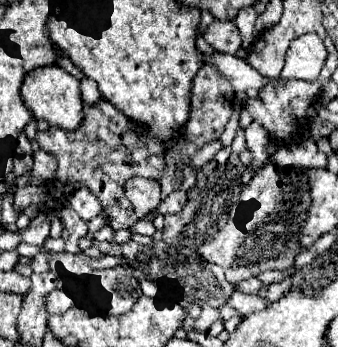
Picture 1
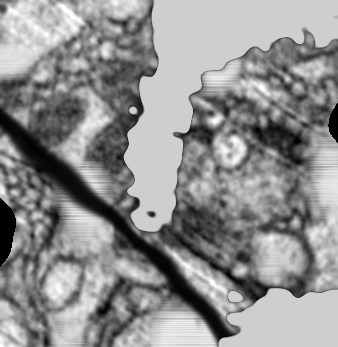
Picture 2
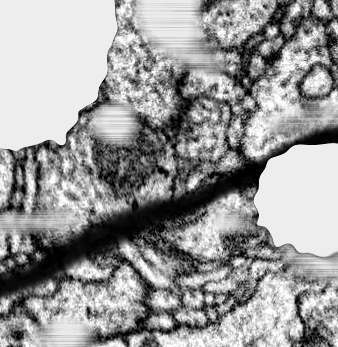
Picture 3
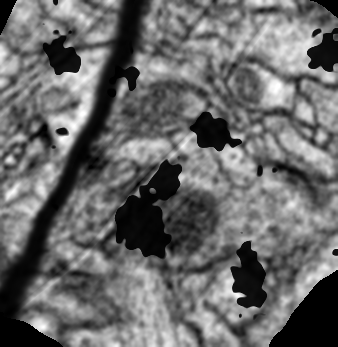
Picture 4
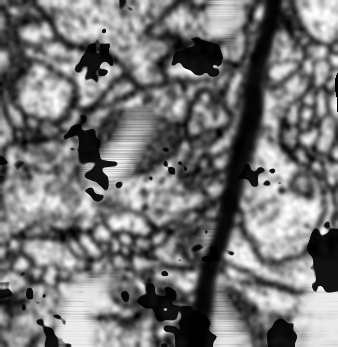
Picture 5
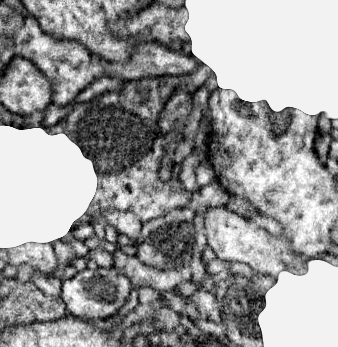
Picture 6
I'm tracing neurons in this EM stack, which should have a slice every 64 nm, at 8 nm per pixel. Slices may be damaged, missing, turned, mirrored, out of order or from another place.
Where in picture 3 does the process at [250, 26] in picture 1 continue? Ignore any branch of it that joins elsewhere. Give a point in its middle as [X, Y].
[258, 63]

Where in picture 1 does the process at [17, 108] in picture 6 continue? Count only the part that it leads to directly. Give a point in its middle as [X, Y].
[51, 94]

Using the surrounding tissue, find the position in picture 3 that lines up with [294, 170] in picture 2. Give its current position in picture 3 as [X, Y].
[39, 202]

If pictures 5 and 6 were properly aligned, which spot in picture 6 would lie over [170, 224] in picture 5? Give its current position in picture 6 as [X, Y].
[154, 221]

